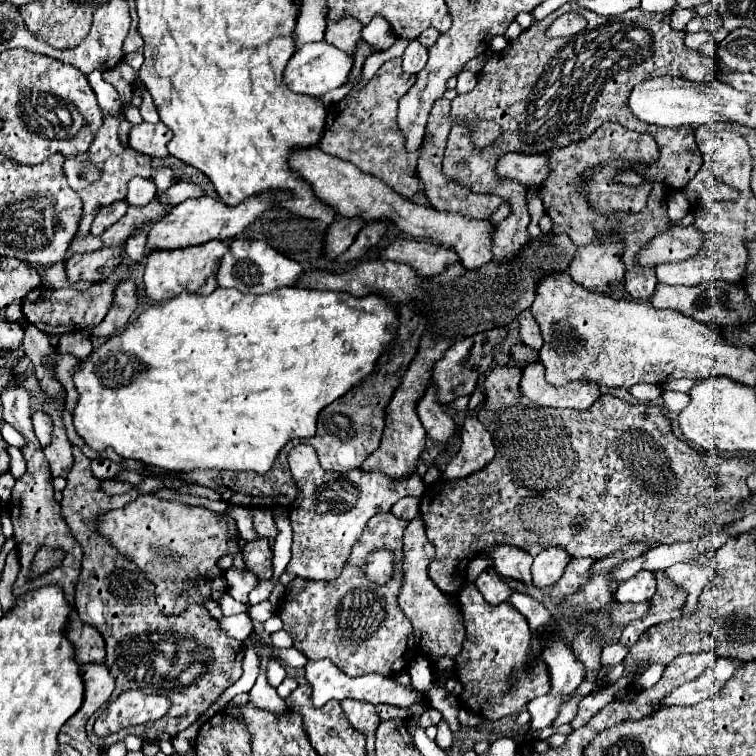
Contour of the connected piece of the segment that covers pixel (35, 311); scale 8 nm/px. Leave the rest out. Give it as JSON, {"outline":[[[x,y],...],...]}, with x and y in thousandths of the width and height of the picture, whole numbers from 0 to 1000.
{"outline":[[[153,354],[138,373],[130,373],[127,378],[106,386],[98,381],[82,381],[82,384],[63,384],[53,378],[50,384],[42,384],[37,394],[29,394],[29,413],[32,421],[45,429],[50,437],[56,437],[63,444],[79,444],[87,439],[95,439],[98,434],[108,437],[114,431],[124,431],[138,421],[148,402],[148,384],[159,370],[167,370],[172,362],[172,354]]]}

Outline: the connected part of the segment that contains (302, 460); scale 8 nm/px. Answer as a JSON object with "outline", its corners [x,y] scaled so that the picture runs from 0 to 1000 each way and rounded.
{"outline":[[[407,587],[389,590],[381,606],[386,632],[394,646],[394,656],[381,669],[386,683],[389,717],[386,738],[378,754],[405,767],[447,765],[468,717],[476,712],[487,688],[503,677],[513,677],[529,659],[556,659],[563,648],[553,627],[545,627],[532,635],[519,635],[503,624],[466,622],[460,627],[444,627],[426,622],[415,593]]]}

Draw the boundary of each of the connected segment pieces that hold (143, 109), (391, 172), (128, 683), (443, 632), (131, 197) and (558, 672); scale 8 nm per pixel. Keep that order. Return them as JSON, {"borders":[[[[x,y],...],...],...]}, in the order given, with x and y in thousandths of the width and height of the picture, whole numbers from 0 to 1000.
{"borders":[[[[180,106],[175,114],[177,114],[180,122],[188,127],[188,138],[185,138],[185,151],[188,151],[188,156],[190,156],[193,161],[206,164],[212,156],[209,156],[209,148],[206,148],[206,143],[204,143],[204,135],[201,135],[198,122],[193,119],[193,114],[190,114],[185,106]]],[[[529,77],[513,79],[503,87],[497,101],[479,116],[466,119],[455,132],[434,143],[431,169],[423,188],[423,198],[471,217],[479,228],[500,233],[529,259],[545,262],[553,251],[550,212],[553,204],[534,201],[534,180],[524,164],[526,132],[542,119],[550,101],[534,98]]],[[[98,590],[95,598],[98,616],[87,632],[90,643],[82,651],[85,659],[79,669],[98,712],[111,725],[108,757],[101,772],[103,815],[106,820],[122,825],[140,849],[138,878],[153,899],[151,915],[164,915],[175,910],[175,905],[185,905],[185,913],[220,918],[228,929],[217,950],[196,955],[185,963],[167,963],[156,974],[151,971],[148,976],[138,976],[138,987],[161,979],[167,971],[180,971],[188,979],[201,981],[228,979],[241,960],[251,960],[262,952],[283,931],[283,926],[320,894],[323,852],[294,839],[288,820],[283,820],[265,799],[251,799],[243,812],[225,815],[209,804],[201,770],[193,767],[175,743],[156,733],[122,693],[130,680],[148,672],[161,672],[164,667],[180,661],[185,651],[180,646],[172,646],[159,656],[135,651],[138,635],[122,630],[122,608],[106,598],[106,590]]],[[[550,683],[540,698],[534,701],[534,743],[532,743],[532,754],[534,754],[534,770],[529,778],[529,788],[526,788],[526,799],[529,807],[540,815],[540,820],[548,828],[548,844],[550,844],[550,860],[566,870],[569,881],[571,881],[571,902],[577,905],[590,905],[593,897],[601,897],[603,884],[593,886],[593,892],[585,892],[579,886],[579,876],[582,870],[593,868],[598,873],[603,873],[603,868],[611,860],[614,852],[614,823],[608,815],[608,807],[603,802],[603,794],[595,791],[595,786],[587,786],[582,778],[574,775],[574,770],[566,762],[566,746],[574,738],[574,722],[566,717],[563,704],[561,704],[561,690],[556,690],[556,683]]],[[[177,233],[169,241],[169,257],[167,257],[167,267],[175,272],[190,272],[196,270],[196,265],[201,265],[206,259],[206,246],[201,238],[188,235],[188,233]]],[[[733,844],[717,862],[717,873],[725,881],[728,923],[757,918],[772,899],[772,881],[759,870],[746,844]]]]}

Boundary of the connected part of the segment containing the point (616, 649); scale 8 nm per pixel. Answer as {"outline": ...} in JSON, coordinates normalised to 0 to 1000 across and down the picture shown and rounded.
{"outline":[[[807,852],[807,854],[802,854],[802,857],[796,860],[794,876],[796,876],[796,878],[820,878],[828,865],[831,865],[831,862],[828,862],[825,854],[820,854],[820,852]]]}

